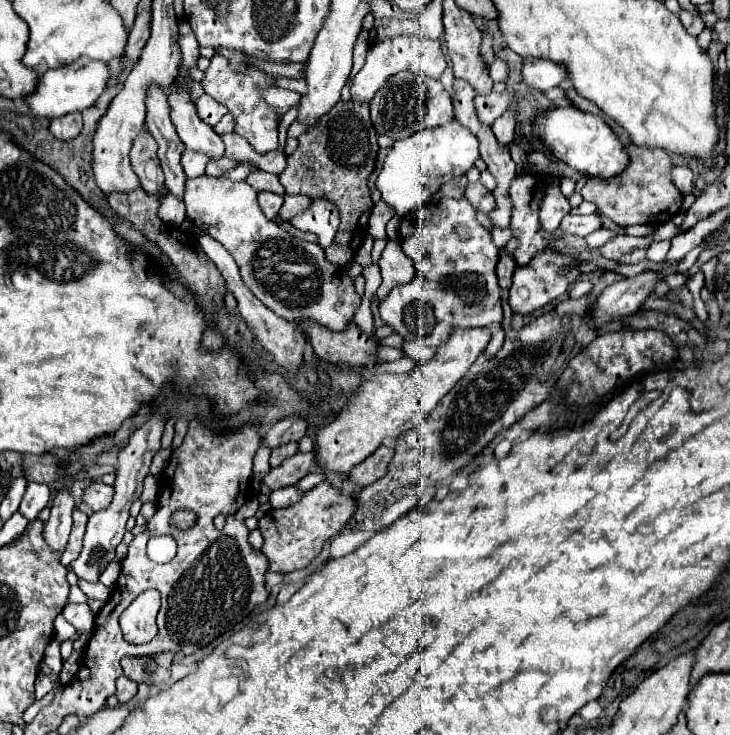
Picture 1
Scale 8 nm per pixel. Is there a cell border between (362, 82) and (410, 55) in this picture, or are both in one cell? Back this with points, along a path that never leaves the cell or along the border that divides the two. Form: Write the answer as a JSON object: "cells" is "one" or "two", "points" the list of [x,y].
{"cells":"one","points":[[387,69]]}

